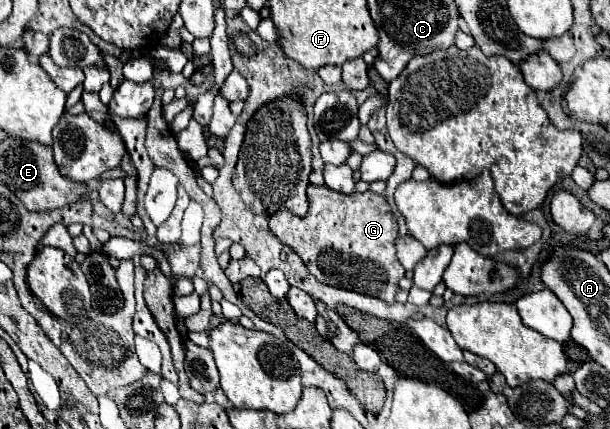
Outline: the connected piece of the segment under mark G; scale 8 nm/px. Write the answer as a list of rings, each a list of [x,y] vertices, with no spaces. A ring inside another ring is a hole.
[[[309,185],[307,199],[309,211],[303,219],[291,211],[271,215],[271,233],[303,259],[309,273],[317,281],[381,297],[389,305],[395,303],[397,283],[405,275],[405,269],[395,257],[393,241],[397,239],[397,219],[391,213],[385,195],[371,191],[345,195],[327,189],[327,185]]]

